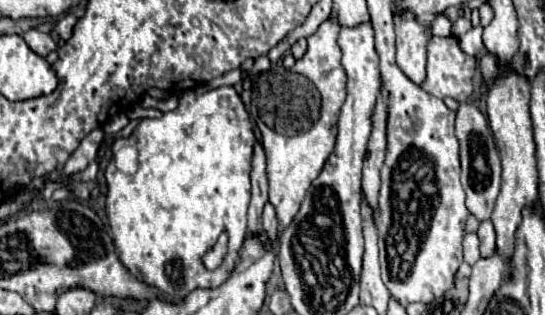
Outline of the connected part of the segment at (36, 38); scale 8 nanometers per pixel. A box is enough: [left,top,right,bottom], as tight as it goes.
[23,29,57,57]

